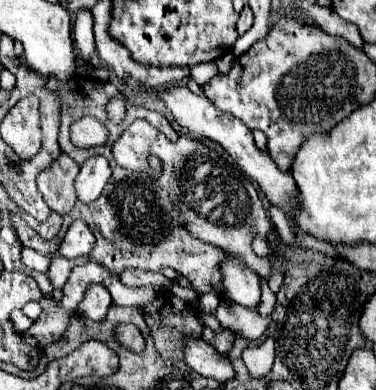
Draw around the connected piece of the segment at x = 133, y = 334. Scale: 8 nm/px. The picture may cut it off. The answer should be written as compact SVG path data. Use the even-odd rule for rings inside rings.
M119 324L115 328L115 338L117 338L117 342L121 342L121 346L125 346L127 350L133 350L133 352L139 352L141 348L145 348L145 338L133 324Z

